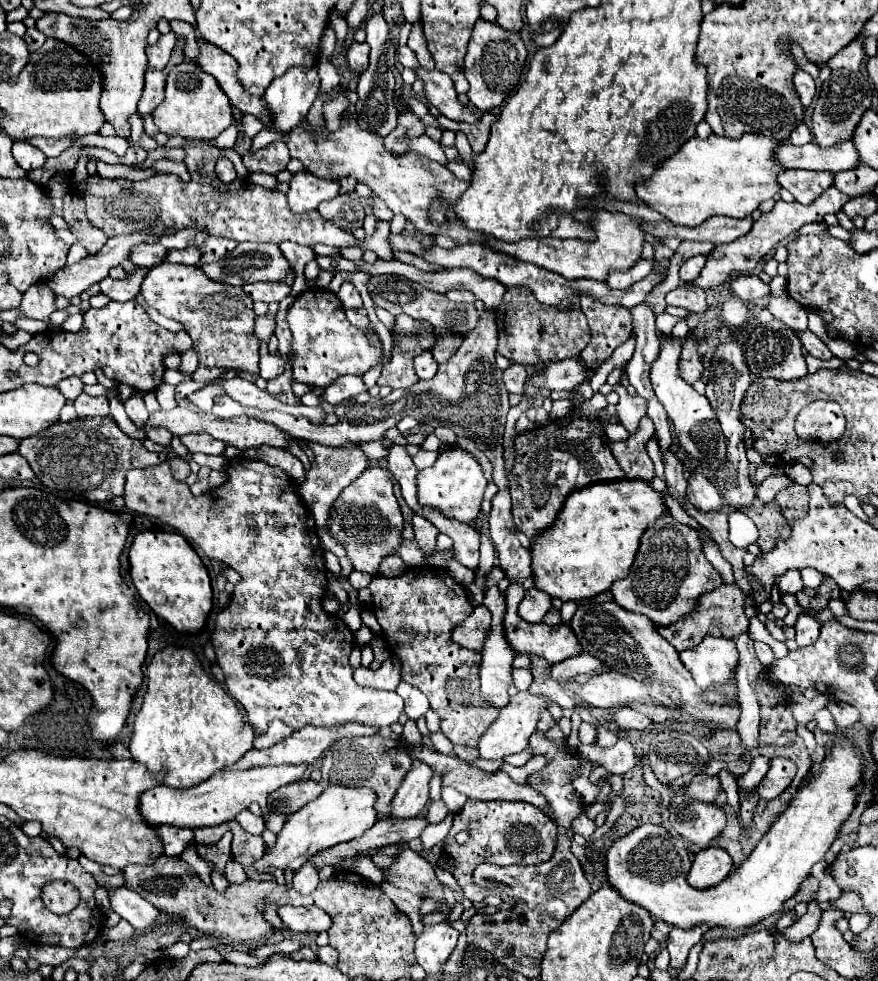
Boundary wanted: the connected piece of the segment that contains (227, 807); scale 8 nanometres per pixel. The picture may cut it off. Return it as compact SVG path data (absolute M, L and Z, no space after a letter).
M291 763L259 765L259 767L245 769L245 771L237 771L237 769L219 771L211 779L207 779L205 783L199 783L189 789L171 789L165 785L157 785L153 789L147 789L141 795L139 811L145 817L145 821L149 821L155 827L167 823L167 825L189 827L189 829L213 827L213 825L231 821L237 817L237 813L247 809L251 803L259 803L264 815L267 815L270 813L267 795L287 783L299 781L303 777L305 769L307 769L305 763L299 763L299 765L291 765Z

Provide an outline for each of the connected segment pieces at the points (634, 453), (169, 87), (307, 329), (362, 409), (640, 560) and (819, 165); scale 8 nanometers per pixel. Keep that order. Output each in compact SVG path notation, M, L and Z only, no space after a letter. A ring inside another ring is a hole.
M645 415L639 423L635 437L629 437L627 441L621 443L611 443L611 451L619 461L619 465L623 467L623 471L627 473L627 479L651 481L655 477L653 463L645 451L645 443L647 439L653 437L653 433L655 433L653 421Z
M179 63L175 65L165 83L165 99L153 111L153 121L161 133L191 137L191 139L215 139L221 131L225 131L233 123L233 111L229 99L223 95L221 87L215 83L211 75L195 67L195 63Z
M307 289L301 293L287 313L293 331L293 381L313 389L325 389L341 375L363 375L383 359L383 347L371 345L365 331L353 327L343 311L341 301L327 289Z
M485 307L475 331L465 335L463 345L459 351L439 367L437 375L429 381L419 381L411 389L395 389L391 391L385 401L381 397L371 399L363 405L353 405L345 417L337 425L323 425L323 427L311 427L307 419L295 419L281 411L269 411L267 415L259 415L259 411L251 411L239 403L235 403L229 395L215 397L215 413L219 417L235 417L235 415L249 415L263 419L267 423L275 423L277 427L283 427L283 431L291 433L293 437L311 439L321 445L339 447L339 443L355 441L355 443L367 443L381 439L383 431L395 427L405 415L415 417L421 423L431 423L433 427L449 427L457 435L475 437L477 447L493 461L493 479L499 491L509 487L505 463L503 463L503 431L505 431L505 417L509 411L507 401L507 389L503 385L501 369L495 363L495 347L497 347L497 323L495 313Z
M665 513L645 529L631 573L625 579L615 581L609 591L613 601L623 609L649 617L657 627L667 627L677 623L681 617L687 617L697 607L701 595L719 585L723 585L723 579L705 559L699 533Z
M787 141L775 149L773 159L785 169L815 169L831 173L847 171L859 165L859 157L851 141L841 141L833 147L821 147L815 143L795 147Z

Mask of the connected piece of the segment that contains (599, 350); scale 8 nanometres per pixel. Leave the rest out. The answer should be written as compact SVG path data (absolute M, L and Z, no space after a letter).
M587 296L580 297L580 307L591 325L591 341L579 355L587 367L597 367L611 353L631 339L631 313L618 305L605 305Z

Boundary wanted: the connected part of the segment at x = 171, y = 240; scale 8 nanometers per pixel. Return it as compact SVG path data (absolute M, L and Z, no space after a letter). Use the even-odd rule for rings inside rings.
M189 227L189 229L183 229L181 233L173 233L173 235L167 235L167 239L163 237L159 243L161 243L165 249L183 249L183 247L187 247L189 239L193 239L197 233L199 233L197 229Z

